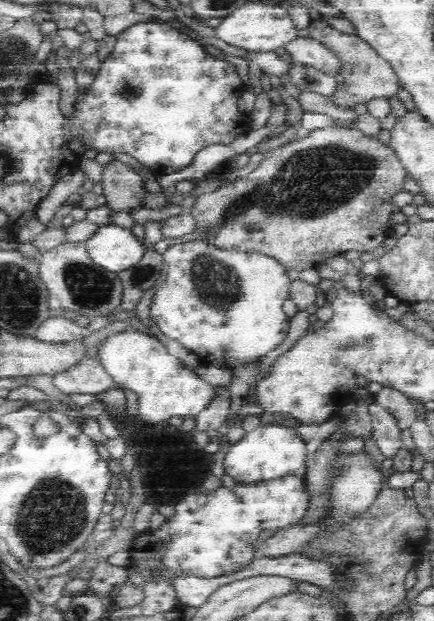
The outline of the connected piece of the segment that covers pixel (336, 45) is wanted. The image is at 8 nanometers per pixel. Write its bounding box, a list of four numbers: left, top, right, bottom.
[306,18,401,111]

